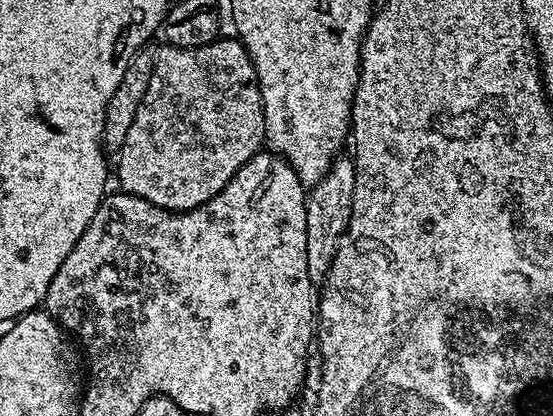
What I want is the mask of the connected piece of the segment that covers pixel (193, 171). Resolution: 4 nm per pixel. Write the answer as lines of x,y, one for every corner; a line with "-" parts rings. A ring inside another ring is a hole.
220,37
197,48
160,46
160,50
154,51
149,89
141,100
141,108
137,108
137,116
133,116
125,144
117,152
118,189
162,210
182,212
213,200
235,173
264,149
265,112
253,60
238,38

